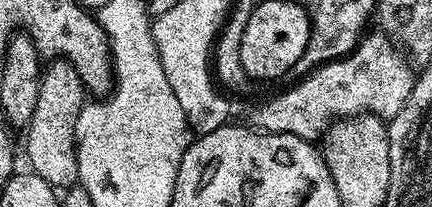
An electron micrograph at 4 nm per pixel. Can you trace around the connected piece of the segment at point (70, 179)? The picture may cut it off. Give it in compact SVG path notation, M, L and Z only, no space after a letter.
M52 59L43 66L38 101L28 121L28 161L31 172L37 173L57 191L67 190L78 181L76 162L76 124L86 103L86 90L78 71L68 61Z

